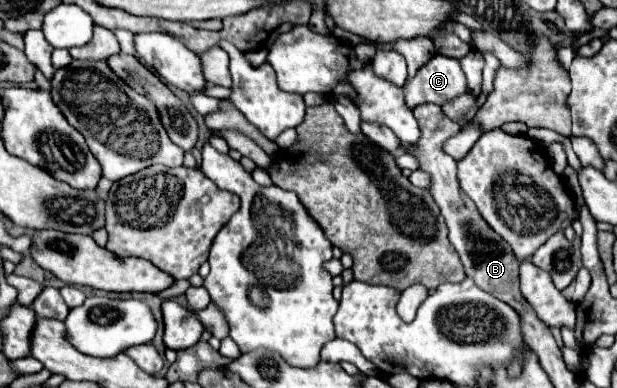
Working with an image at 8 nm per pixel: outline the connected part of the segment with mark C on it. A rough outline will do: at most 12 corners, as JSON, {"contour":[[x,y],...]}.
{"contour":[[434,54],[406,86],[406,104],[468,92],[456,58]]}

